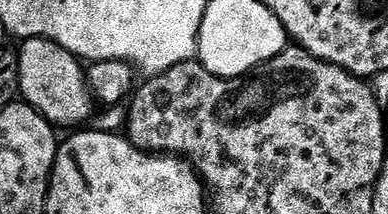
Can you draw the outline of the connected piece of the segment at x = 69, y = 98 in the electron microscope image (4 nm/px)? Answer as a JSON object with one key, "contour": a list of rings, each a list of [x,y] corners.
{"contour":[[[24,39],[18,46],[19,89],[22,98],[40,111],[56,128],[75,129],[86,124],[89,119],[89,88],[84,64],[61,45],[48,39]]]}

